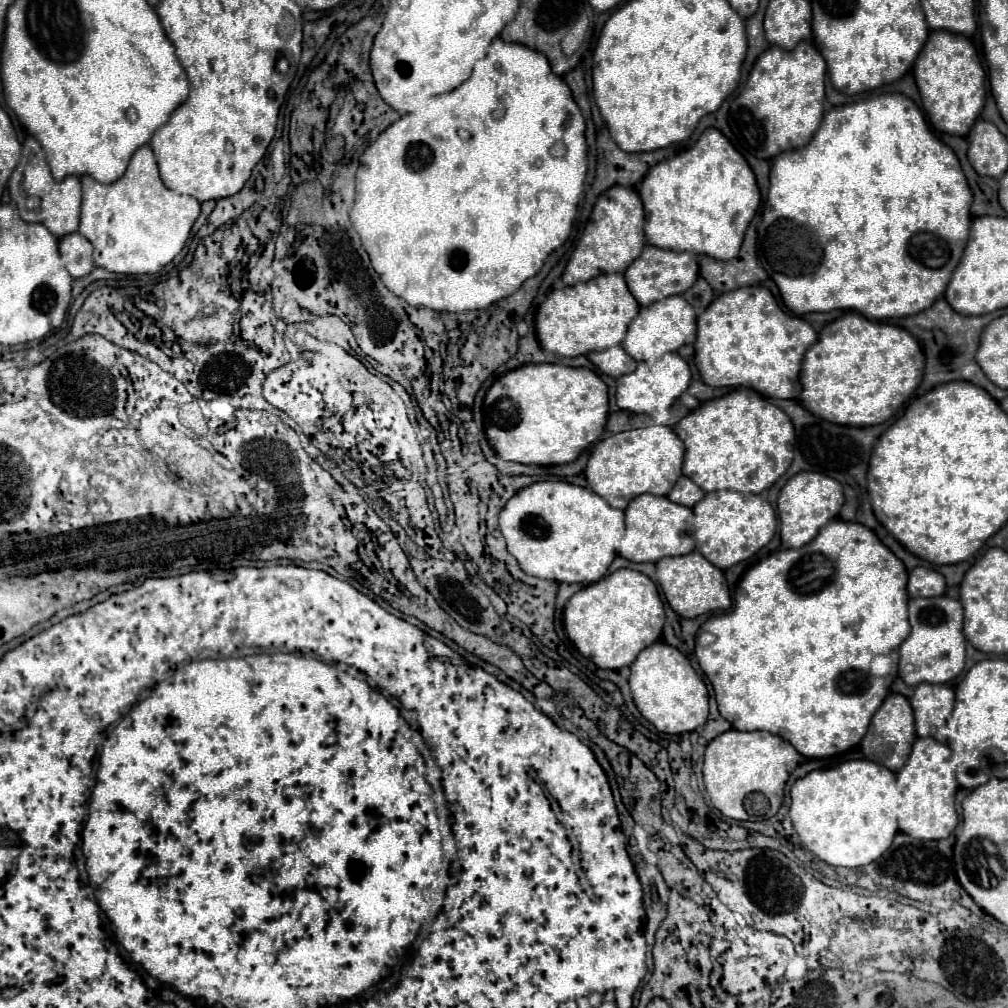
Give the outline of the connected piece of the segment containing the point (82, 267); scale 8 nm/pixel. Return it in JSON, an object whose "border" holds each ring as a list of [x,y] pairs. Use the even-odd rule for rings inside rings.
{"border":[[[79,232],[59,238],[59,252],[71,278],[81,278],[95,268],[93,258],[91,258],[93,246],[87,238],[81,238]]]}

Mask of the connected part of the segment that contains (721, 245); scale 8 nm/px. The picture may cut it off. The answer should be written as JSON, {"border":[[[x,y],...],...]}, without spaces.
{"border":[[[707,128],[693,146],[651,166],[639,186],[639,198],[645,206],[647,244],[677,252],[707,254],[717,260],[731,260],[737,256],[743,234],[761,206],[761,192],[753,170],[743,154],[735,150],[735,146],[717,128]]]}

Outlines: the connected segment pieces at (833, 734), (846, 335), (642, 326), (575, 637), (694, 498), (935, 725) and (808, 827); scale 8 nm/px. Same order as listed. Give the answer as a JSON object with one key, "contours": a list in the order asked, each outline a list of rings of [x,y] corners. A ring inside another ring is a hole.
{"contours":[[[[837,518],[837,520],[831,520],[829,524],[825,524],[819,530],[819,534],[799,550],[777,550],[777,552],[769,554],[767,558],[757,559],[754,562],[741,562],[726,570],[725,573],[730,575],[729,581],[738,583],[735,587],[733,606],[729,612],[711,616],[698,630],[697,636],[701,632],[715,634],[717,636],[715,644],[709,644],[703,648],[704,646],[697,644],[696,637],[695,645],[695,656],[700,671],[713,684],[721,716],[725,720],[729,720],[733,724],[733,728],[737,728],[737,730],[767,730],[771,734],[777,734],[777,736],[785,738],[787,742],[791,742],[795,746],[795,750],[805,758],[827,758],[827,756],[833,756],[839,752],[849,751],[853,747],[854,749],[859,747],[861,738],[865,736],[865,732],[869,728],[873,714],[881,706],[883,698],[889,694],[887,678],[873,676],[869,672],[869,664],[871,664],[873,656],[877,656],[877,654],[891,656],[893,662],[897,662],[897,650],[903,640],[909,636],[907,570],[905,570],[903,562],[875,536],[873,530],[869,530],[863,524],[845,522],[845,520]]],[[[848,311],[847,314],[843,314],[841,318],[837,318],[828,324],[826,324],[822,330],[818,333],[817,342],[805,352],[805,358],[803,358],[803,366],[801,366],[801,374],[799,374],[799,382],[803,386],[801,390],[801,404],[815,416],[819,418],[825,418],[829,422],[835,422],[835,424],[845,424],[845,426],[873,426],[873,424],[881,424],[885,422],[887,418],[891,418],[895,414],[895,410],[915,392],[915,388],[919,386],[921,378],[923,378],[923,368],[925,368],[925,358],[923,358],[923,352],[921,352],[921,346],[919,342],[903,328],[899,326],[893,326],[893,324],[885,324],[885,322],[875,322],[875,320],[869,320],[865,318],[863,314],[857,314],[854,311]]],[[[683,296],[663,298],[661,302],[653,302],[639,310],[639,314],[629,324],[627,336],[621,346],[635,360],[653,362],[667,352],[677,352],[681,346],[695,342],[695,330],[697,330],[695,318],[697,318],[697,314],[695,314],[693,306]]],[[[619,568],[569,598],[563,612],[565,630],[577,650],[599,668],[619,670],[631,666],[635,656],[661,638],[665,608],[657,586],[643,572]]],[[[681,476],[677,482],[675,482],[675,486],[673,486],[673,490],[669,492],[669,500],[673,500],[675,504],[681,504],[681,506],[695,506],[701,498],[705,496],[705,492],[691,480],[691,478],[687,478],[687,476]]],[[[921,682],[915,688],[911,706],[915,712],[917,736],[939,736],[939,728],[945,726],[955,704],[955,692],[947,684]]],[[[847,760],[835,768],[813,770],[803,778],[797,778],[791,786],[793,802],[789,816],[803,846],[809,848],[817,858],[831,866],[857,868],[871,864],[891,846],[893,836],[899,831],[899,810],[903,806],[903,792],[905,788],[897,784],[897,772],[891,772],[889,768],[871,760]]]]}

